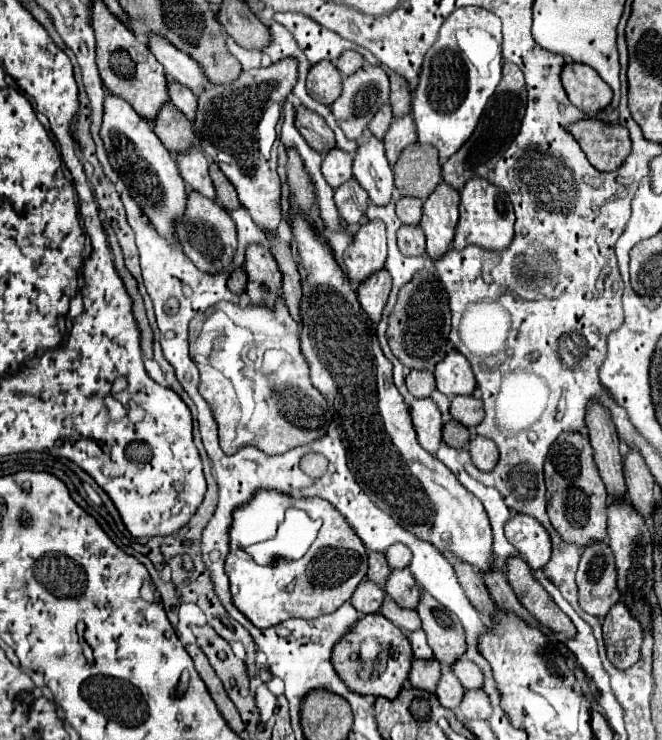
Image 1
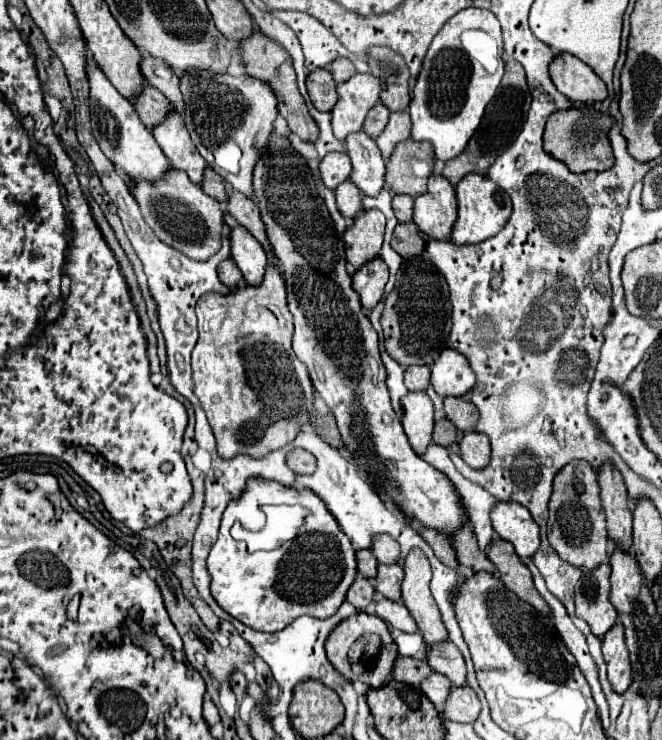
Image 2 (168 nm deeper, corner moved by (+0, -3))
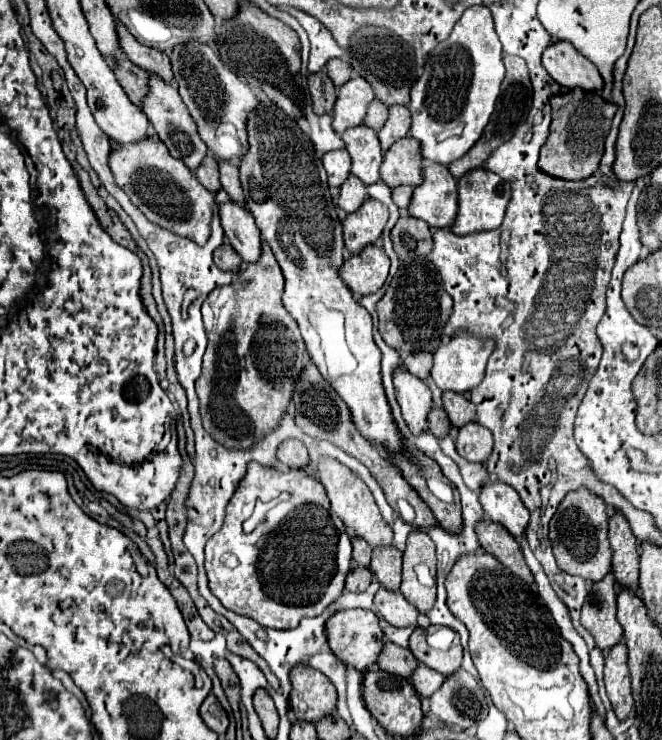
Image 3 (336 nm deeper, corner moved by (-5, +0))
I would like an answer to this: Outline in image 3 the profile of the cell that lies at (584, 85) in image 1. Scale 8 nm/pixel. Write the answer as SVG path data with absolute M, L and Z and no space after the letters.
M553 42L541 56L543 68L549 76L559 82L563 88L583 88L583 90L601 90L603 78L597 66L579 54L571 42Z

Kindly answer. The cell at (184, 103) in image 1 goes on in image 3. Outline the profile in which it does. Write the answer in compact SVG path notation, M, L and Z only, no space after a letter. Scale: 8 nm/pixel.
M117 22L115 26L117 26L119 46L133 64L141 66L147 72L155 72L157 76L161 76L167 82L173 80L173 72L171 72L171 66L169 66L169 56L165 52L139 44L121 22Z

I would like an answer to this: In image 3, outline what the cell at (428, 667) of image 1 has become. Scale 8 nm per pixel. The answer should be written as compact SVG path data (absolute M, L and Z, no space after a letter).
M387 642L387 644L383 644L383 650L377 658L377 666L389 674L409 678L409 674L413 674L415 666L417 666L417 660L413 658L409 648L401 648L401 646Z

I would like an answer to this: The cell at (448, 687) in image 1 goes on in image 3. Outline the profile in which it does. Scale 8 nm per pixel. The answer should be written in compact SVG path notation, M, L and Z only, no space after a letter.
M419 664L419 666L413 670L413 674L411 674L413 688L415 688L417 694L423 696L423 698L429 698L429 694L433 694L433 690L437 690L437 686L441 686L443 680L445 680L445 678L443 678L439 672L435 672L435 670L431 670L431 668L423 666L423 664Z

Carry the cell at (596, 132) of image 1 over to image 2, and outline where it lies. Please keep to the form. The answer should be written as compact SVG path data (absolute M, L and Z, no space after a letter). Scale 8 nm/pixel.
M578 107L554 113L552 119L546 123L544 131L544 147L560 161L574 169L574 173L588 173L588 171L608 171L614 165L614 153L608 139L608 131L614 119L604 113L596 111L580 111Z

